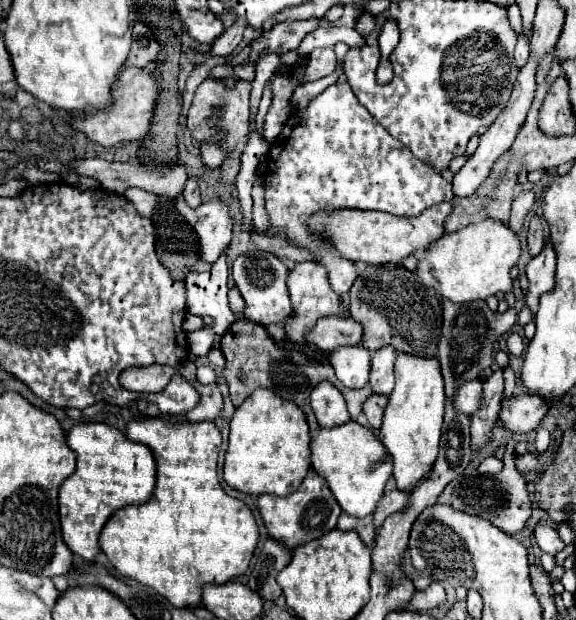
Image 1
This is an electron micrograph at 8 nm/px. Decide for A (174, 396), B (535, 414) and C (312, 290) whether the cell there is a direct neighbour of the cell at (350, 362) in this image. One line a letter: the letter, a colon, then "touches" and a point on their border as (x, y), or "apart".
A: apart
B: apart
C: apart

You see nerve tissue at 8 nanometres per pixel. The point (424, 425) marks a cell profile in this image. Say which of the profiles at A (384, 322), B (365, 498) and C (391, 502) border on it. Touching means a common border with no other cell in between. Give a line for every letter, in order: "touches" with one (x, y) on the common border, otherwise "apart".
A: touches (416, 355)
B: touches (385, 453)
C: touches (396, 486)

